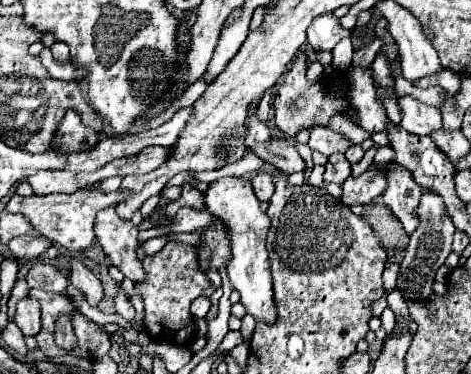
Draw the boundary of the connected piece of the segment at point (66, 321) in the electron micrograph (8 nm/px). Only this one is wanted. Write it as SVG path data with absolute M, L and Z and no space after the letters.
M60 317L56 321L56 343L58 343L58 347L74 349L76 337L74 337L74 331L70 327L70 317Z

